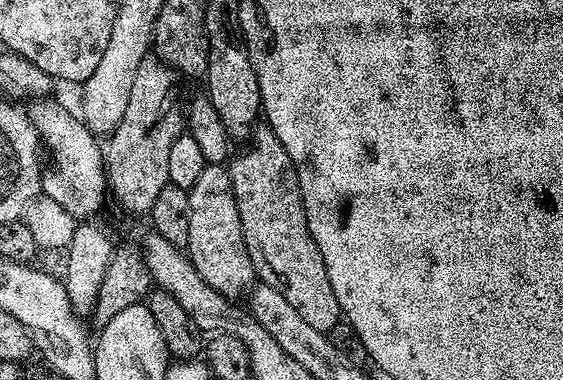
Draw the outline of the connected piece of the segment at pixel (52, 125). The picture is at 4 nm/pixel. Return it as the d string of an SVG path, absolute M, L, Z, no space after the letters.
M48 110L44 114L44 126L42 122L42 142L43 145L46 147L47 153L48 150L52 153L52 158L56 161L56 174L52 174L43 179L42 182L42 190L43 193L46 195L47 198L50 200L54 200L54 204L62 204L62 208L66 208L66 212L70 212L72 217L77 220L88 220L91 219L93 216L92 214L96 214L100 210L100 205L104 202L104 194L106 198L106 191L108 190L108 175L104 172L104 150L102 149L101 143L100 146L98 143L97 135L93 134L91 130L88 129L87 126L84 125L83 121L75 113L72 114L68 110Z

